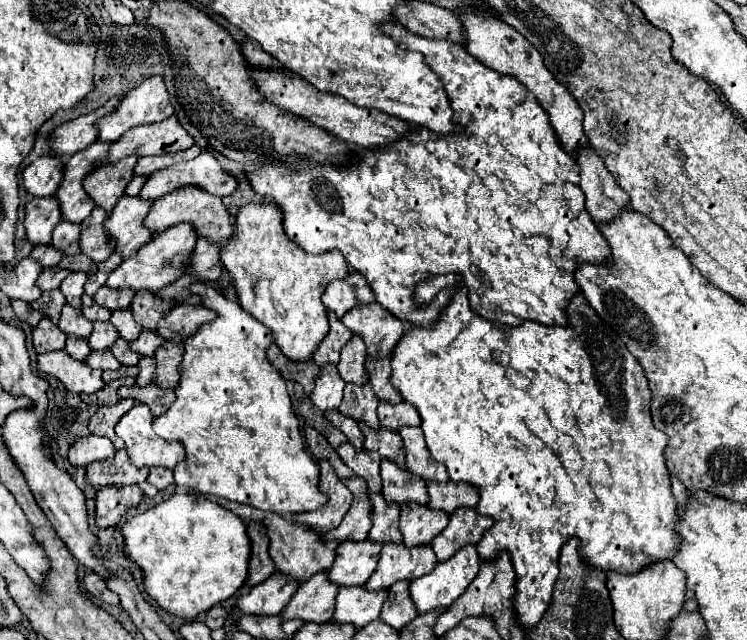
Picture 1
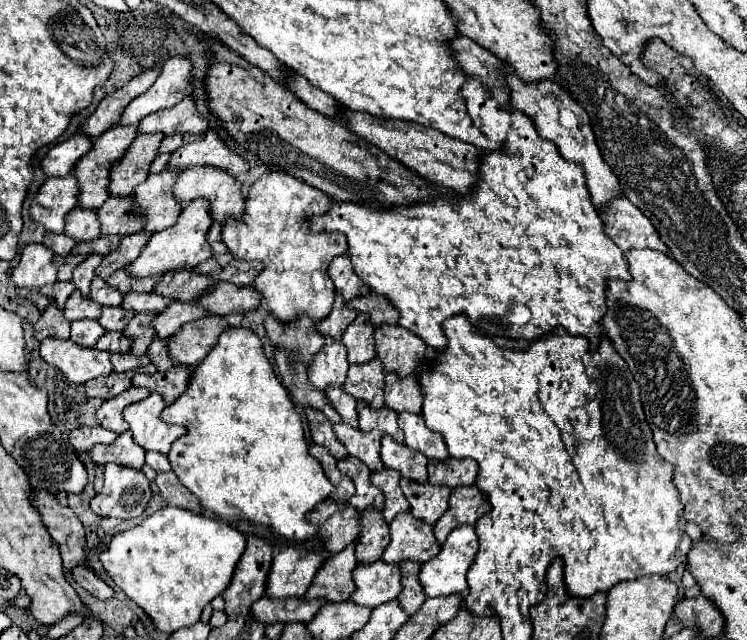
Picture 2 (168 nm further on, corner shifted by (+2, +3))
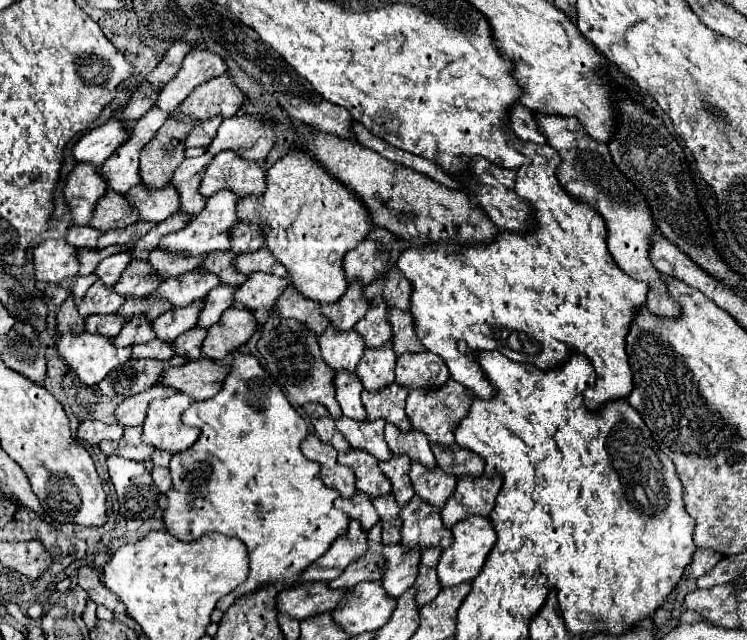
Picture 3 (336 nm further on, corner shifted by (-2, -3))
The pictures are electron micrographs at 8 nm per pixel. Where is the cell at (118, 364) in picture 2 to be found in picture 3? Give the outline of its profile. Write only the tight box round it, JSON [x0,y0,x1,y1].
[131,339,173,361]

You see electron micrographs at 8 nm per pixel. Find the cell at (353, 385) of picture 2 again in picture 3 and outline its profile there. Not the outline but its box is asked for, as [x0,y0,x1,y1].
[357,341,395,393]

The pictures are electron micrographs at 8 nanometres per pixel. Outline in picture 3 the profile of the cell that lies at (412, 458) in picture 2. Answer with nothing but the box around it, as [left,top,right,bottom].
[385,425,435,469]

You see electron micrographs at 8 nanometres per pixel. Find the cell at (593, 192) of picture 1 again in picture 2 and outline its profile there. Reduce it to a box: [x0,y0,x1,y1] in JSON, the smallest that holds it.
[599,195,669,255]

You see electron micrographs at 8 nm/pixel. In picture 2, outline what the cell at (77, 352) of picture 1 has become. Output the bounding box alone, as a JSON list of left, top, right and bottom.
[71,319,105,347]

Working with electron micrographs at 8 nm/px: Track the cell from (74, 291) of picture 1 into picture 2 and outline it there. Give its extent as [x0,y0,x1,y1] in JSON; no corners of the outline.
[73,255,103,297]

